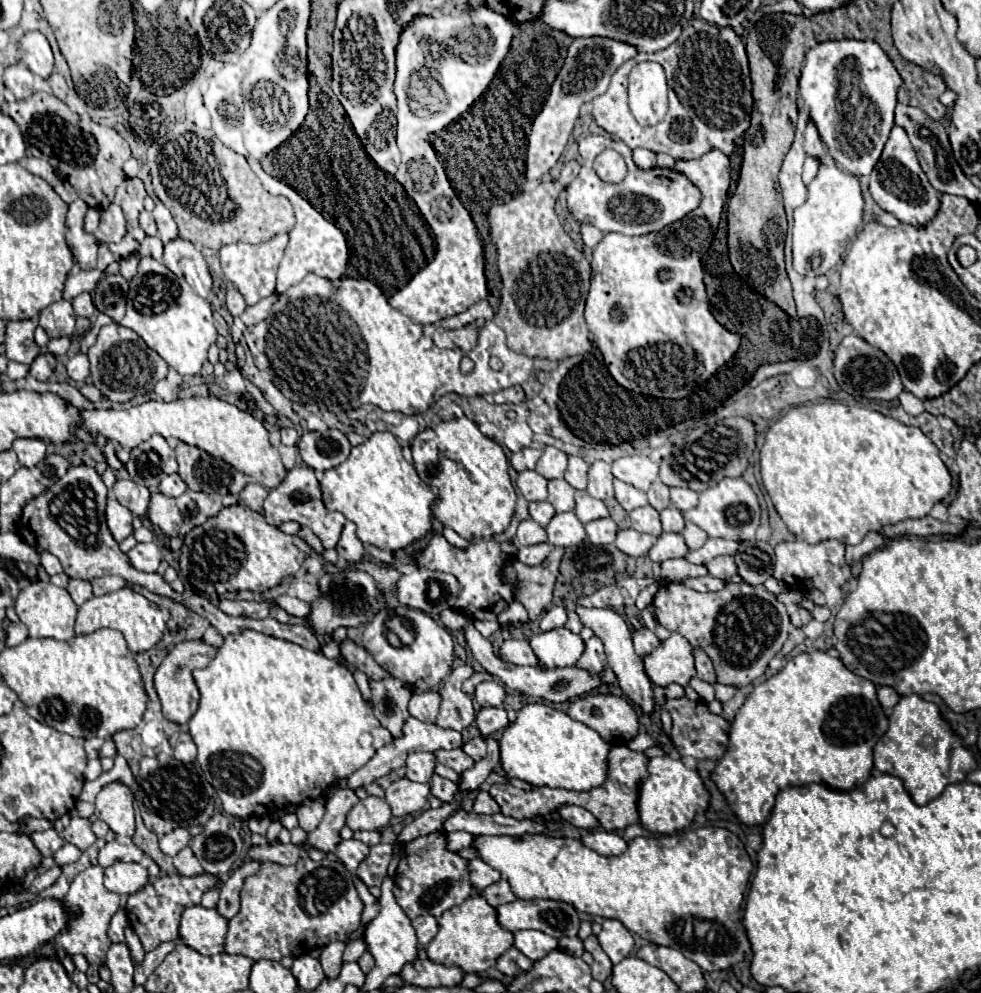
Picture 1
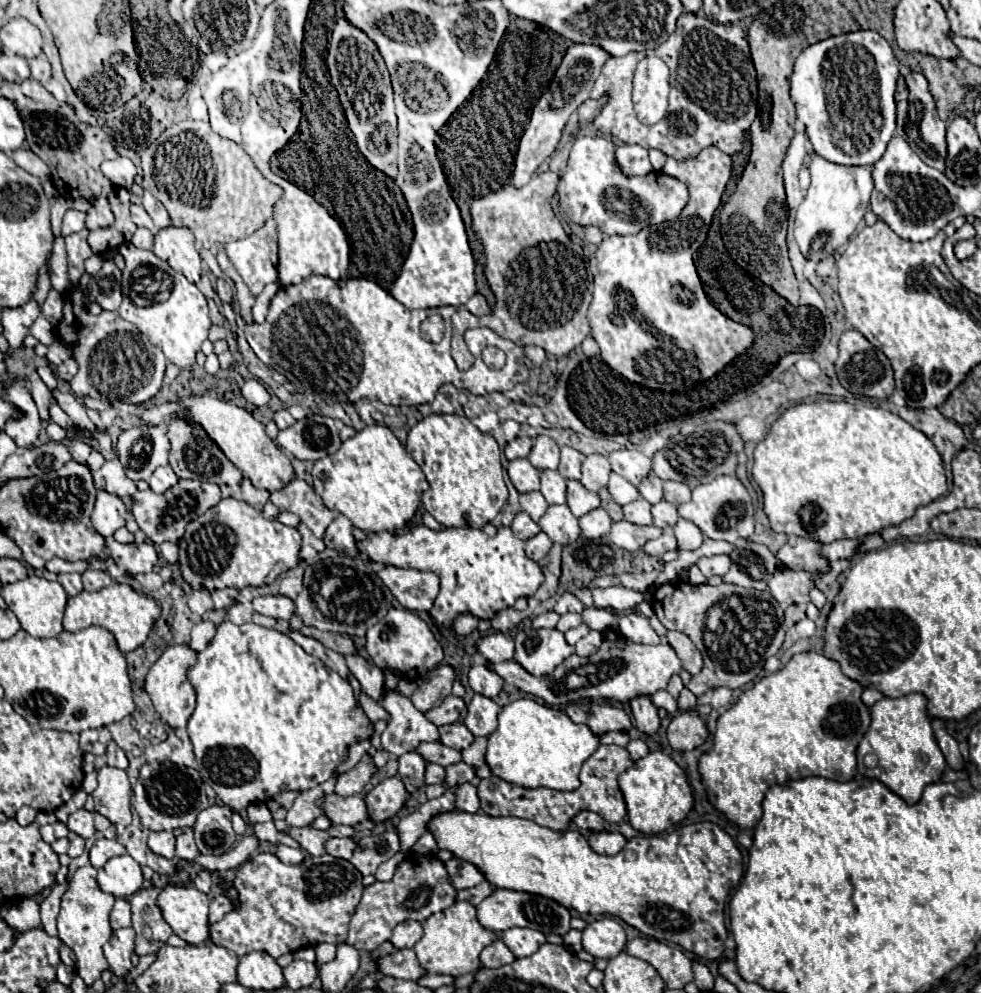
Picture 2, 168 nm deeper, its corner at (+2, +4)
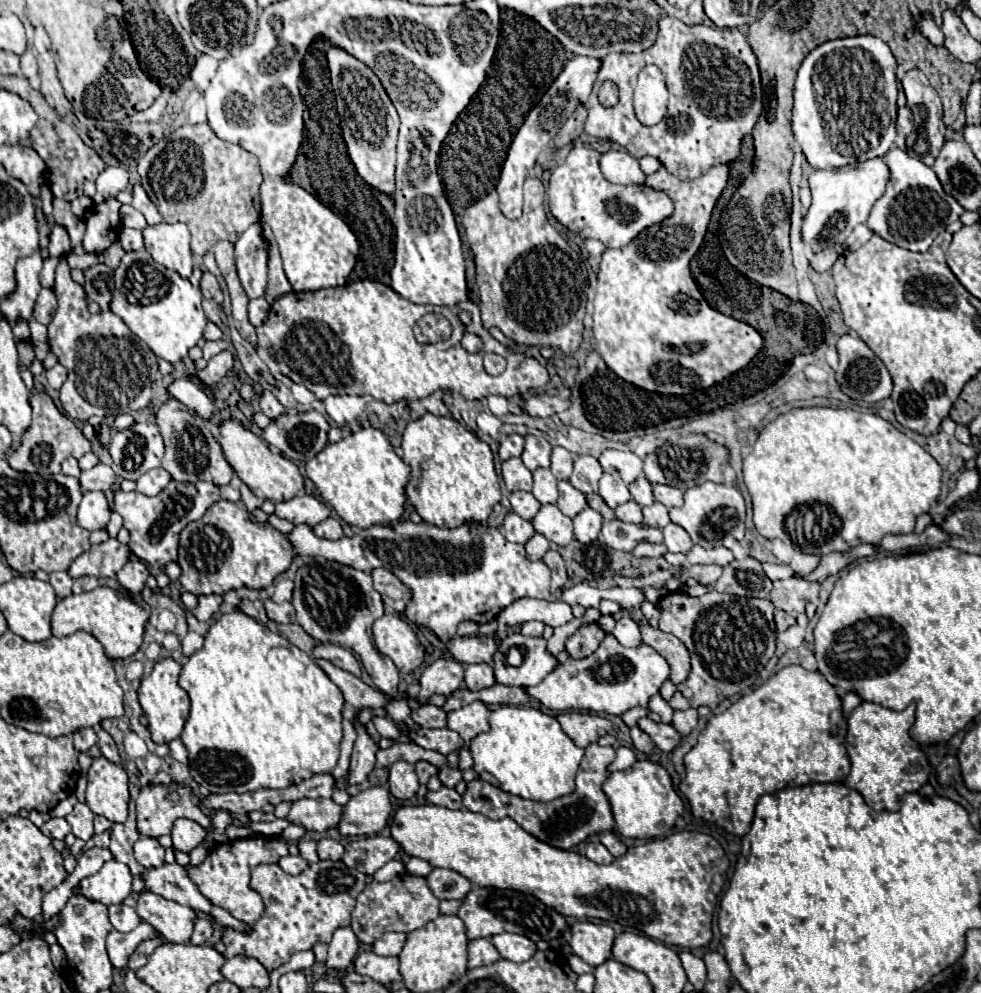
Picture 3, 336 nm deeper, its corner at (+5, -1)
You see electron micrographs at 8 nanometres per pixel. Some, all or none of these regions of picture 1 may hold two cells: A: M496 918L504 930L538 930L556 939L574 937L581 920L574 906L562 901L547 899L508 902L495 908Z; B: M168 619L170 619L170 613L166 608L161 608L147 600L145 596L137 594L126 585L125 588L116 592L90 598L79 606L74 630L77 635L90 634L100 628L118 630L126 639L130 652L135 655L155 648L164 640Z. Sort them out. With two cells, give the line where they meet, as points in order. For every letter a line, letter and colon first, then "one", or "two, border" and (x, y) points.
A: one
B: one

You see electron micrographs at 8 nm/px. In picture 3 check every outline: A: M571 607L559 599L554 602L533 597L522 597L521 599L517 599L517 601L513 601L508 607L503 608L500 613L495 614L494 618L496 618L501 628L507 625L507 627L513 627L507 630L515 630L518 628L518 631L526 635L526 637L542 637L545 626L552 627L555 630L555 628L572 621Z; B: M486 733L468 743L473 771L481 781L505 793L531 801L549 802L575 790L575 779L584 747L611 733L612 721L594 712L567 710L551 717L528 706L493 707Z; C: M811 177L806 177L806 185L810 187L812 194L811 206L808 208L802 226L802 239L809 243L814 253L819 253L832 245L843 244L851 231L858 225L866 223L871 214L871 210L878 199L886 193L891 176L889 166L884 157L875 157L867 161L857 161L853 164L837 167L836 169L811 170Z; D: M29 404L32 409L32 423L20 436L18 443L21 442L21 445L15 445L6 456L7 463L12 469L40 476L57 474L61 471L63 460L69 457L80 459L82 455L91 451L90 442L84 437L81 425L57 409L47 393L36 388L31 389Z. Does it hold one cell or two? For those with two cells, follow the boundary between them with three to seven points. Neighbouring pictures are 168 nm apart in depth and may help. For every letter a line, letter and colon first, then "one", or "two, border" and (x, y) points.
A: two, border (546, 625), (539, 620), (528, 620), (517, 627)
B: two, border (556, 718), (560, 728), (578, 746), (583, 748)
C: one
D: one

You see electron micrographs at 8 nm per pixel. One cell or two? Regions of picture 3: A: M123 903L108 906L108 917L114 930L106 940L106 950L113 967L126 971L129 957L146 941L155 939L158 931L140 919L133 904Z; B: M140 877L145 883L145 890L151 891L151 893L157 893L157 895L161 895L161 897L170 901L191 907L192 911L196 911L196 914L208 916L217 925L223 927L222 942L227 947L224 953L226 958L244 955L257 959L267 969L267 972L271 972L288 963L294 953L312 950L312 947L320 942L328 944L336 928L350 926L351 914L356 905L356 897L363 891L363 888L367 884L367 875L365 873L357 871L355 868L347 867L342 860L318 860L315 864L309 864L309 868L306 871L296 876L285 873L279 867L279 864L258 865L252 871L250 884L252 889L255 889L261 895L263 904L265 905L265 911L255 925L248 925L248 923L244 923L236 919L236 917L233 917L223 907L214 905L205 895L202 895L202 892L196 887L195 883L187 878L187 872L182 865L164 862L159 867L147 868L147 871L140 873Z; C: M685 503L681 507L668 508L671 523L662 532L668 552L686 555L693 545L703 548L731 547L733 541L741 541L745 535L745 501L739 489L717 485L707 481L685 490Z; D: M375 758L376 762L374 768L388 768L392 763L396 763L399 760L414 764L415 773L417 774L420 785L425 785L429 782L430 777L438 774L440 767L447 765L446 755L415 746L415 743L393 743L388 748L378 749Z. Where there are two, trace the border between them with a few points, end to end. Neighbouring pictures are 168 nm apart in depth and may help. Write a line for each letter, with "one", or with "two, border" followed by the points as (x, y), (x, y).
A: two, border (141, 919), (139, 924), (131, 930), (114, 930)
B: two, border (252, 925), (252, 930), (245, 933), (234, 929), (224, 930)
C: two, border (671, 522), (678, 524), (694, 544)
D: two, border (414, 764), (418, 760), (424, 759), (439, 768)

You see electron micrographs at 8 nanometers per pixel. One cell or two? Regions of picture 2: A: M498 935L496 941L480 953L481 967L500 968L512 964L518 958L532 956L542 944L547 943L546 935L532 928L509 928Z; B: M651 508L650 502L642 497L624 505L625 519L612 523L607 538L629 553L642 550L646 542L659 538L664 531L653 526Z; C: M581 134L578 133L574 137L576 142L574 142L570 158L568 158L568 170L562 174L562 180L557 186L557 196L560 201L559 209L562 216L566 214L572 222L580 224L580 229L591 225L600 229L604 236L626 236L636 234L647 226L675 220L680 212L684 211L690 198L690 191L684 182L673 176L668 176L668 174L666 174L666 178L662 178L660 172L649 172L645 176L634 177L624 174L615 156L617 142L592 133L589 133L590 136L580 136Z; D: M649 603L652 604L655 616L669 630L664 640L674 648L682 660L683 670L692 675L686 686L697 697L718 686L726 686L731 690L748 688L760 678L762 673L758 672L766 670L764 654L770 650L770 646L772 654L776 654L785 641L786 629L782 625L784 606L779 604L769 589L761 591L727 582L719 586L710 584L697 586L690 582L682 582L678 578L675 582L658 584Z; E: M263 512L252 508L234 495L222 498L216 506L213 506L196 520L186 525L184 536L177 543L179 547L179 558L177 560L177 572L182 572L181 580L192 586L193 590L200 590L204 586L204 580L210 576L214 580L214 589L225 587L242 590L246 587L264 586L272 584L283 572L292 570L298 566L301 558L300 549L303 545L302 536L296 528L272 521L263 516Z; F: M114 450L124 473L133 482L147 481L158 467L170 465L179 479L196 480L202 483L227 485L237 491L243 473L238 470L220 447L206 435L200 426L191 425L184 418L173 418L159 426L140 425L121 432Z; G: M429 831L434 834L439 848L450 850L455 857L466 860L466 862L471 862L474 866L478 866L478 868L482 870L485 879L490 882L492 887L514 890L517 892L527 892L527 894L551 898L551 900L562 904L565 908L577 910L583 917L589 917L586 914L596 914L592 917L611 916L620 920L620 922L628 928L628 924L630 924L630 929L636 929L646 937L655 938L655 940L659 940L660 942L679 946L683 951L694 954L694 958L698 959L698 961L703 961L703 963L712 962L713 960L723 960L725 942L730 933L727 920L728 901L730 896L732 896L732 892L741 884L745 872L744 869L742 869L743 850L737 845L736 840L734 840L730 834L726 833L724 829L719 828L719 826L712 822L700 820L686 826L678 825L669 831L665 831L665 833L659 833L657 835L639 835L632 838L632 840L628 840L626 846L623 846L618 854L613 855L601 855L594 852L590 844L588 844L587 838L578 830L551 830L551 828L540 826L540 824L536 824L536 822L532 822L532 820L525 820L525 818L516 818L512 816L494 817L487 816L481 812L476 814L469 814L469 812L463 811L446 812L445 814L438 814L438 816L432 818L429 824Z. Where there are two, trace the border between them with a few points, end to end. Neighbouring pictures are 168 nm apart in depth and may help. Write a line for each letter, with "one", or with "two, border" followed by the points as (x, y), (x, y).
A: two, border (500, 937), (508, 948), (517, 958)
B: two, border (624, 519), (639, 525), (652, 525)
C: one
D: two, border (669, 631), (678, 630), (685, 633), (701, 654), (701, 670), (692, 676)
E: one
F: two, border (166, 424), (166, 435), (170, 443), (169, 464)
G: one

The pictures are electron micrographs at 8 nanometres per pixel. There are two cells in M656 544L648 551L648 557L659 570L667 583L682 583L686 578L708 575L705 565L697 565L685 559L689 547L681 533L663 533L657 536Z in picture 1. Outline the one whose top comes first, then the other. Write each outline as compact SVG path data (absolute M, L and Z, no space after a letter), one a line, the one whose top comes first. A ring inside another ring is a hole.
M663 533L657 538L656 544L650 548L647 556L658 567L664 560L685 558L689 551L689 547L686 545L681 533Z
M671 558L662 561L659 570L662 569L662 576L667 583L675 581L682 583L686 578L697 578L708 575L705 565L697 565L688 562L685 558Z

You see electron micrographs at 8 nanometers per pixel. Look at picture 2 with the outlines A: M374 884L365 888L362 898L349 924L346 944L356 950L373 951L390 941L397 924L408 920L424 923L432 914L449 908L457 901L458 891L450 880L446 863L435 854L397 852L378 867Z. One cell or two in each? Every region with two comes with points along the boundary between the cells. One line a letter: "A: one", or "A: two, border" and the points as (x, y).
A: two, border (405, 854), (394, 870), (392, 877), (387, 880), (377, 881)

